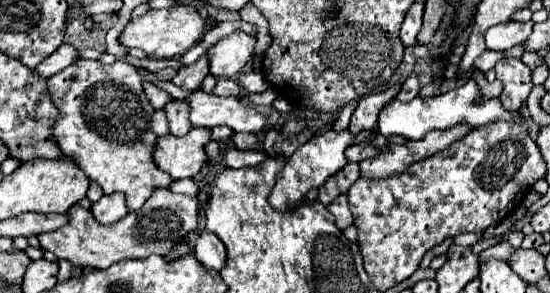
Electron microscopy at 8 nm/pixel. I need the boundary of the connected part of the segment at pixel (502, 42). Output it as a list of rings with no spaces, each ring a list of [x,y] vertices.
[[[508,21],[502,25],[496,25],[492,29],[486,31],[484,39],[486,39],[486,47],[494,49],[494,51],[506,51],[512,49],[514,45],[520,45],[528,39],[528,35],[532,33],[532,21],[528,23],[516,23],[516,21]]]

